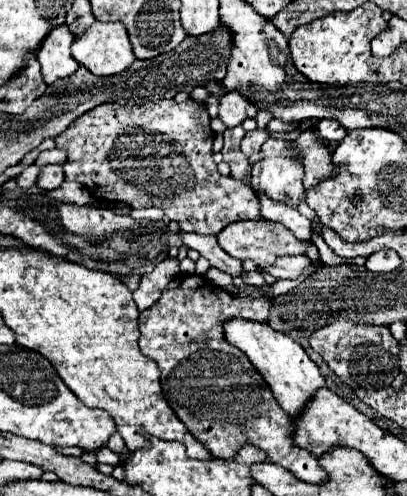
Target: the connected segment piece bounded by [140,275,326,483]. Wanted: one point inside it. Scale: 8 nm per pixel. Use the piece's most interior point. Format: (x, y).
(216, 393)

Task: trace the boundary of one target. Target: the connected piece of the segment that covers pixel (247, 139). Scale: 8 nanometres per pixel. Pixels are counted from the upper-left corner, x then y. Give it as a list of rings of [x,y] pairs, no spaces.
[[[256,127],[254,131],[248,131],[248,133],[244,135],[244,139],[242,139],[242,153],[244,153],[246,157],[250,157],[252,153],[258,153],[260,147],[262,147],[262,143],[264,143],[266,139],[270,139],[270,131],[268,131],[268,129]]]

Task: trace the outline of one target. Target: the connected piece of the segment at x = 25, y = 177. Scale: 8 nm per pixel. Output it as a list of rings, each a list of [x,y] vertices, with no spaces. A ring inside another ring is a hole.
[[[34,163],[34,165],[26,167],[26,169],[16,177],[16,183],[18,183],[22,189],[28,189],[28,187],[32,187],[32,185],[36,183],[36,177],[38,177],[38,165]]]

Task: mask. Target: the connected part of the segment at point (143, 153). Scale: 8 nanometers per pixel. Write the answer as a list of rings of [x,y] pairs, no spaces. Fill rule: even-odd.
[[[192,98],[182,103],[173,99],[140,105],[104,103],[72,121],[54,141],[68,153],[62,165],[66,181],[82,183],[94,199],[122,201],[134,209],[160,207],[168,219],[180,223],[182,231],[218,235],[228,223],[260,219],[260,209],[258,197],[248,185],[218,173],[212,159],[215,135],[210,121],[205,103]],[[142,111],[150,111],[150,115],[140,117]],[[152,135],[158,135],[158,149],[150,141]]]

